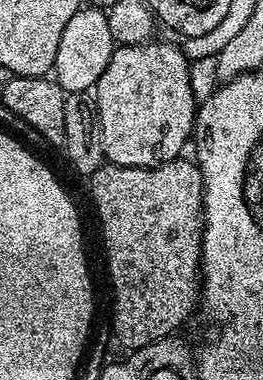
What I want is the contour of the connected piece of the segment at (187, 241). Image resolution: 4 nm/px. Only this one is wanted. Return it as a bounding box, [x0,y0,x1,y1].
[88,159,204,350]

